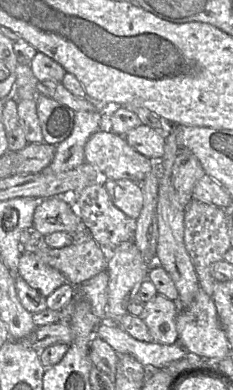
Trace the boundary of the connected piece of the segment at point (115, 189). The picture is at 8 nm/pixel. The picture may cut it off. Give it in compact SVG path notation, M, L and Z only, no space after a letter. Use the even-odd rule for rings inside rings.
M107 179L103 182L114 205L134 222L140 215L144 203L140 184L128 179Z

